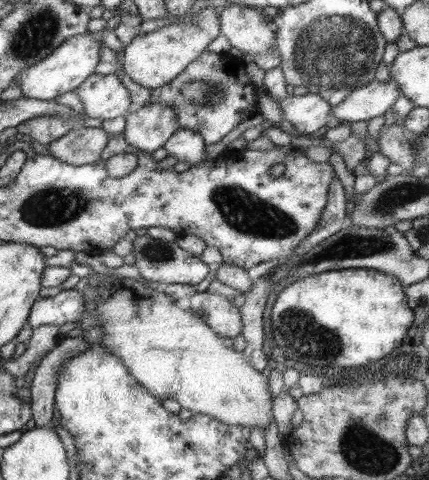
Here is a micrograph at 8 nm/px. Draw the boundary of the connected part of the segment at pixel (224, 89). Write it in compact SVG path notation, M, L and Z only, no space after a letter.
M206 50L201 57L185 69L175 80L165 86L151 91L151 99L147 104L162 104L171 107L179 120L180 129L198 132L205 141L206 146L216 144L233 129L239 127L243 121L259 113L258 89L252 84L246 73L246 58L231 57L228 53L214 53Z

